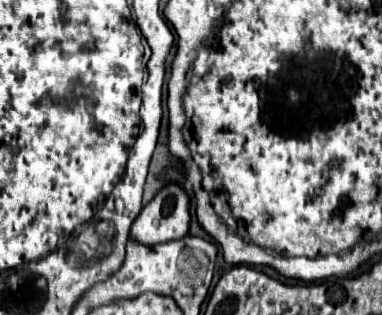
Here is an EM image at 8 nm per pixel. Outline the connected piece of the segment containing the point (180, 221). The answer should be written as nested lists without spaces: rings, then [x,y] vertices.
[[[174,181],[166,183],[132,223],[130,237],[144,245],[180,239],[190,225],[190,195]]]

